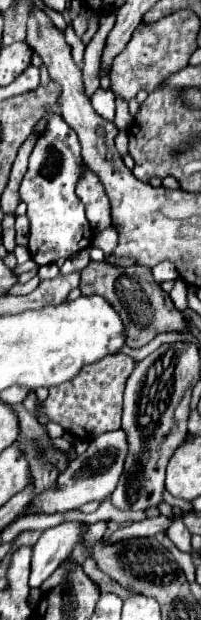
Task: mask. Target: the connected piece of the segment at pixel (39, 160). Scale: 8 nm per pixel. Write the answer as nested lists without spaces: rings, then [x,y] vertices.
[[[50,113],[50,127],[36,143],[30,165],[20,185],[20,197],[28,205],[30,217],[30,255],[38,267],[54,263],[58,257],[70,257],[94,239],[94,231],[86,219],[84,205],[76,197],[76,183],[82,173],[80,141],[60,115]]]

